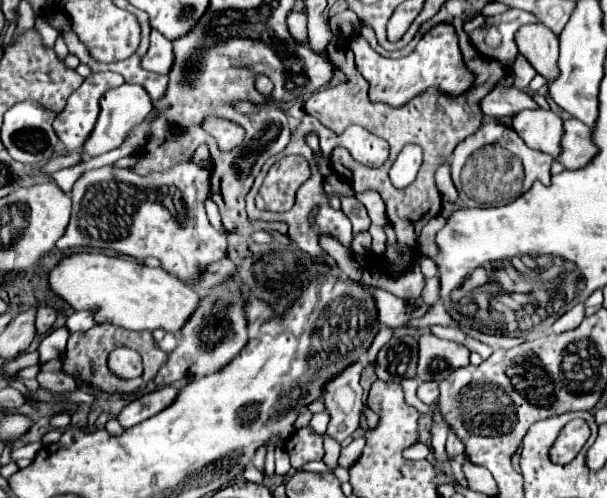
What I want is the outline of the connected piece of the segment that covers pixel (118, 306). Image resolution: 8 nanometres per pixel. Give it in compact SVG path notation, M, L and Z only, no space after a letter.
M78 252L78 254L72 254L72 256L66 256L52 272L50 272L50 288L60 296L64 298L74 310L96 310L96 322L110 322L110 324L116 324L116 326L122 326L122 328L128 328L128 330L158 330L162 328L164 332L170 332L170 334L178 334L180 328L184 328L184 324L188 322L188 316L192 316L192 312L196 310L196 304L200 304L202 296L198 292L194 292L190 286L186 286L182 280L176 280L176 276L170 276L168 272L164 272L162 268L148 268L144 270L144 264L136 262L136 260L128 260L128 258L110 258L110 256L104 256L104 254L98 254L98 252Z

